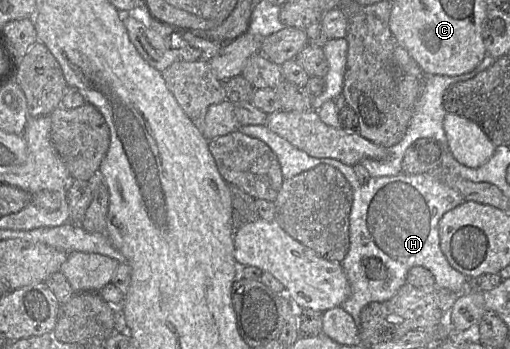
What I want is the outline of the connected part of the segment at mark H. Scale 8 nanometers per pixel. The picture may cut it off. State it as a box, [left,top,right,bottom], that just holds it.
[239,125,468,326]

